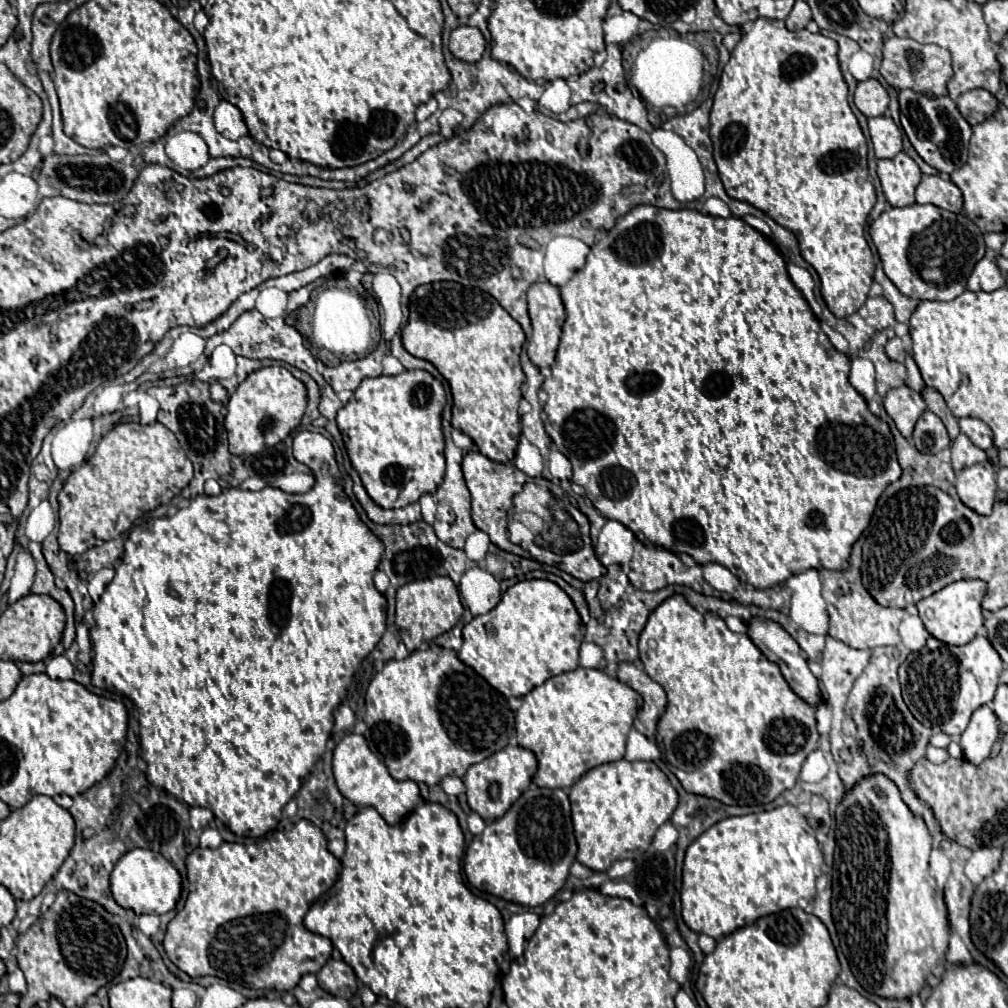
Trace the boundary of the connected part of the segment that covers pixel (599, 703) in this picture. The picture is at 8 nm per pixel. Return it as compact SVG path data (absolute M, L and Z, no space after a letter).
M578 667L574 671L550 677L544 685L534 687L528 695L522 697L522 707L516 711L516 739L518 745L530 749L538 759L538 771L534 775L534 783L538 787L572 787L584 773L590 769L612 763L624 757L624 745L628 731L632 727L640 695L618 681L616 677L606 675L600 669L584 669Z

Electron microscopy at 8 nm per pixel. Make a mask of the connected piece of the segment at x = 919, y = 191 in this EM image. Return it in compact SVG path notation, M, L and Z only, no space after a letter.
M922 175L922 181L916 187L916 203L932 203L940 209L960 213L962 193L950 179L942 179L938 175Z

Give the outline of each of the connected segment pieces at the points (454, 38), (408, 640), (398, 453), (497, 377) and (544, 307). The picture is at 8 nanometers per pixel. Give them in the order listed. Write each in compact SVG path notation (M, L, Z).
M460 25L450 33L448 49L456 59L462 59L466 63L476 63L482 57L484 47L486 47L486 41L484 41L480 29L476 29L476 27Z
M430 577L422 581L412 581L398 589L396 593L396 627L404 643L416 649L422 641L432 641L438 635L450 631L462 617L464 607L460 603L458 587L450 577Z
M404 371L400 375L380 375L364 379L354 391L354 397L338 411L336 423L344 437L344 445L352 467L362 479L364 489L372 501L382 509L406 507L416 503L424 493L434 493L444 477L444 435L442 435L442 409L446 393L438 379L428 371Z
M436 281L436 283L420 285L420 287L412 293L408 309L410 309L408 323L406 323L406 327L402 327L402 333L400 333L400 335L402 335L402 345L404 345L404 349L406 349L410 355L430 361L430 363L440 371L440 375L448 381L448 385L450 385L450 389L452 389L452 427L454 427L454 429L460 429L460 431L466 433L470 439L474 439L478 451L480 451L482 455L486 455L488 459L500 461L500 463L512 461L512 459L514 459L514 449L516 449L516 445L518 445L518 435L520 435L518 401L522 399L520 387L522 387L522 381L524 381L524 373L522 373L520 365L520 351L522 351L522 343L526 341L522 327L502 309L502 305L500 305L490 293L484 293L484 291L480 291L480 289L468 289L468 287L462 287L460 283L454 283L454 281Z
M548 281L534 283L528 289L528 313L532 321L532 337L528 341L528 357L540 371L554 363L560 329L564 323L564 305L558 287Z

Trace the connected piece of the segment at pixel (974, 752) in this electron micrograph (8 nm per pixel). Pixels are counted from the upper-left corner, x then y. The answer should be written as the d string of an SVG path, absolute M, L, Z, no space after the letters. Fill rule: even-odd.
M982 705L972 713L970 725L960 737L960 747L964 757L972 765L980 765L990 755L998 735L1000 735L1000 729L998 729L998 719L994 711L988 705Z

